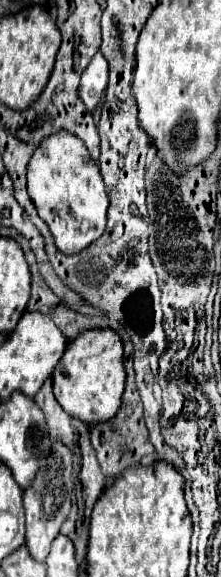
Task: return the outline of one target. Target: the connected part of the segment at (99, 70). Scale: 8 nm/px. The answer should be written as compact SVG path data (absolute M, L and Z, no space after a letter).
M99 51L89 63L89 67L83 71L79 85L79 97L83 99L89 111L93 111L103 99L103 93L107 89L107 73L109 73L109 63Z

